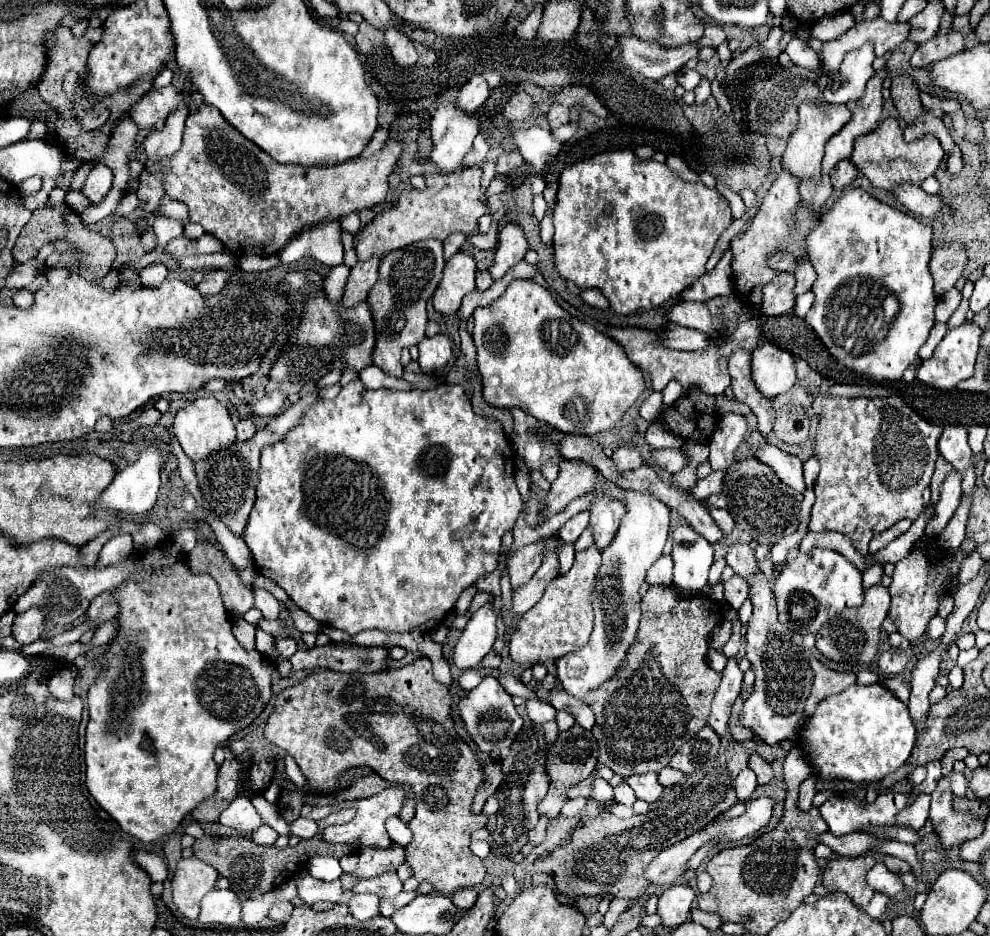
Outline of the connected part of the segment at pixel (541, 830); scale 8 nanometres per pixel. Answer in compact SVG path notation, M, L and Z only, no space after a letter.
M540 817L540 821L538 821L538 825L528 833L528 843L532 843L534 847L544 839L544 835L546 835L546 829L548 829L548 825L550 825L550 821L546 819L546 817Z

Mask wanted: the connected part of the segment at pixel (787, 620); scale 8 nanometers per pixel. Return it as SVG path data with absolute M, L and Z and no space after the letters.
M816 549L806 553L800 553L794 561L786 563L780 571L778 577L774 581L774 597L776 597L776 605L778 605L778 617L780 623L784 623L786 627L790 627L792 631L798 631L800 635L806 633L814 633L820 631L820 627L840 619L844 615L846 609L858 609L862 603L862 573L856 571L856 567L844 559L840 553L836 551L828 551L828 549Z

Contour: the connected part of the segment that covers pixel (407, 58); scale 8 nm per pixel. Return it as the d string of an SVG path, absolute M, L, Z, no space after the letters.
M388 29L384 35L386 35L386 45L388 45L388 49L390 49L394 61L396 61L400 67L410 67L410 65L416 63L418 53L416 53L416 49L414 49L414 43L412 43L408 37L404 37L404 35L402 35L400 31L396 31L396 29Z

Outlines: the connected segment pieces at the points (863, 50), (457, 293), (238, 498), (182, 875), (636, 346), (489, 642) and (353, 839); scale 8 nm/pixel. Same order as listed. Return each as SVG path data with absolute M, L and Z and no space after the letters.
M866 43L860 49L850 51L840 65L844 83L840 85L838 91L822 91L824 101L826 103L848 103L848 101L860 99L868 79L874 75L874 67L872 67L874 59L876 59L876 53L874 53L872 43Z
M458 251L456 255L452 255L444 267L444 277L432 297L434 311L440 315L456 313L462 305L462 297L476 289L474 273L476 263L468 253Z
M318 391L306 393L298 403L294 403L290 409L286 409L284 413L274 417L274 421L270 425L256 431L256 435L250 441L244 441L244 443L236 441L236 443L232 443L230 449L216 451L208 459L202 459L200 463L194 465L196 477L198 477L198 487L204 495L204 507L210 509L218 519L222 519L236 537L244 537L244 527L248 525L248 515L256 501L254 493L256 493L256 483L258 483L262 449L270 443L280 441L298 423L298 419L308 409L308 405L312 405L316 399L318 399Z
M180 859L172 877L172 895L176 909L184 917L196 919L200 911L200 899L214 889L216 879L216 869L202 863L200 859Z
M750 319L746 323L738 323L734 335L724 337L722 347L716 347L714 341L710 341L708 351L700 351L700 353L688 353L688 351L674 351L674 349L666 349L662 345L662 339L658 337L658 333L648 331L648 329L636 329L636 327L610 327L608 335L612 339L616 339L628 359L642 371L648 371L652 375L652 387L654 391L664 391L664 387L674 379L684 387L684 393L698 387L702 389L706 395L720 395L726 391L726 387L730 385L730 377L728 377L728 357L732 355L732 351L736 351L738 347L744 347L748 351L756 349L760 345L760 335L762 335L762 327L758 319Z
M486 603L482 605L468 621L462 637L456 643L454 649L454 663L460 669L470 669L470 667L478 667L482 657L492 649L494 641L496 641L496 627L498 623L498 611L494 607L494 603Z
M386 789L386 791L380 791L368 799L360 799L360 801L354 801L354 809L356 809L356 817L342 825L342 827L328 827L324 831L324 839L330 841L330 843L346 843L346 845L352 845L356 843L356 851L364 849L364 847L382 847L382 849L388 849L392 845L390 837L388 837L388 831L386 831L386 821L388 817L398 817L400 811L402 811L402 805L406 801L406 791L404 789Z

